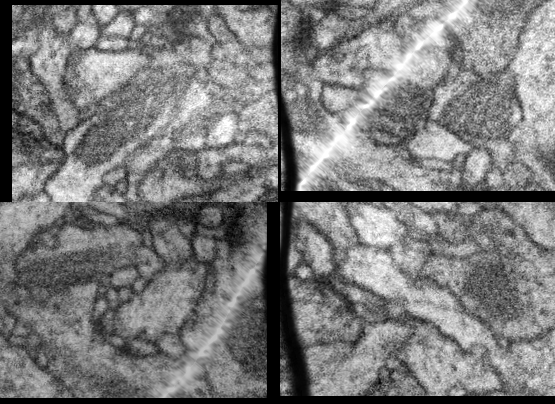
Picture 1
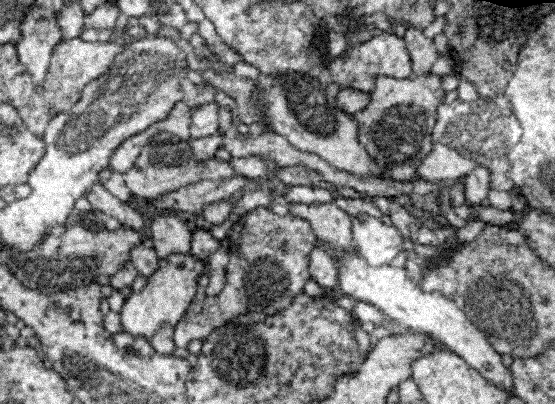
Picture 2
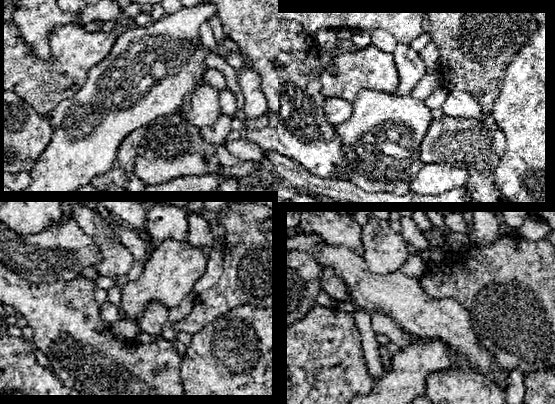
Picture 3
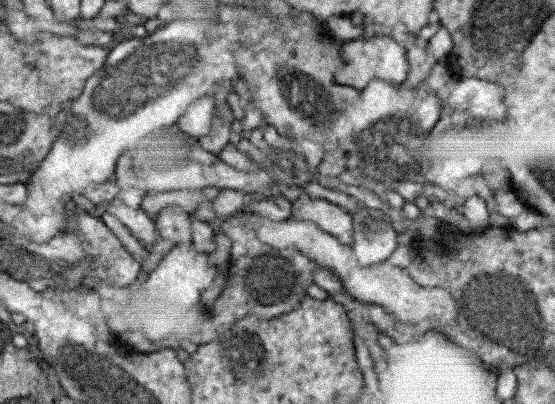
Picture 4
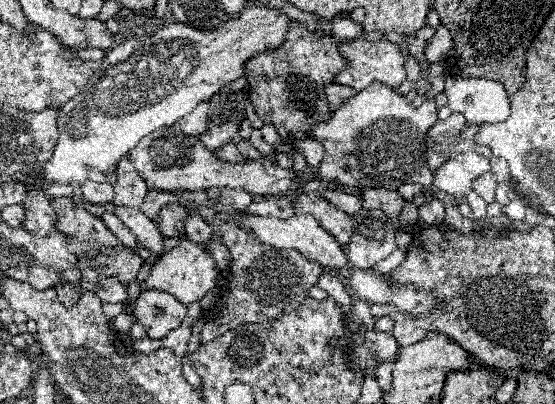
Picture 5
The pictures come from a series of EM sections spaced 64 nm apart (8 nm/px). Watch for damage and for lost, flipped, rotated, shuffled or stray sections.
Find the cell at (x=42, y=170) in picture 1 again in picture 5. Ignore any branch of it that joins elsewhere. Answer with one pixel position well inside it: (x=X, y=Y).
(x=9, y=145)

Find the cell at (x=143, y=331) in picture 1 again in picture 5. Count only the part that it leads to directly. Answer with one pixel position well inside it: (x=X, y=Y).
(x=187, y=272)

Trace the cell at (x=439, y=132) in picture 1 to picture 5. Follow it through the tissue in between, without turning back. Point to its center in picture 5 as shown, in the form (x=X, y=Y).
(x=457, y=177)

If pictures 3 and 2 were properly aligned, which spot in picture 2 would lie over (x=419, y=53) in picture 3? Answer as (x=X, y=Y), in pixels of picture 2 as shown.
(x=430, y=41)

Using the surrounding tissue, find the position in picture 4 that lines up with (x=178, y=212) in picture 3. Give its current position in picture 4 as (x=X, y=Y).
(x=184, y=221)

